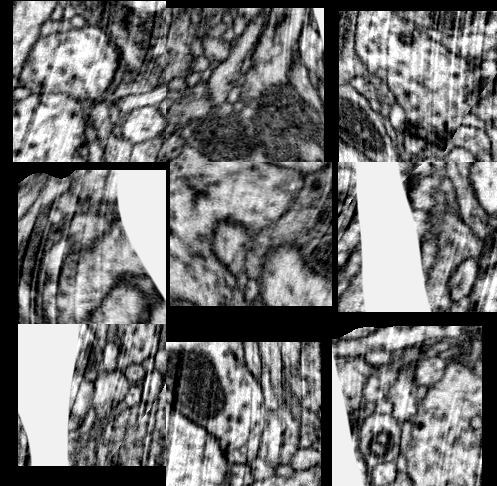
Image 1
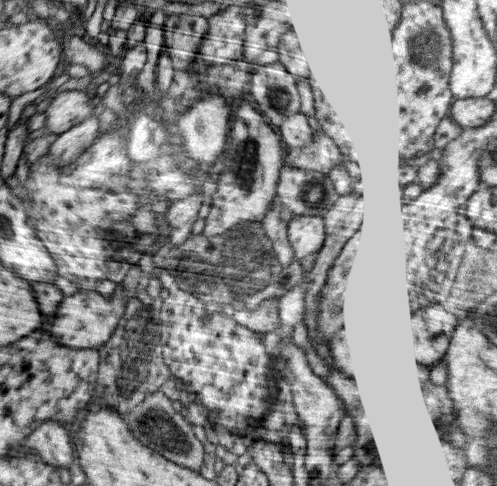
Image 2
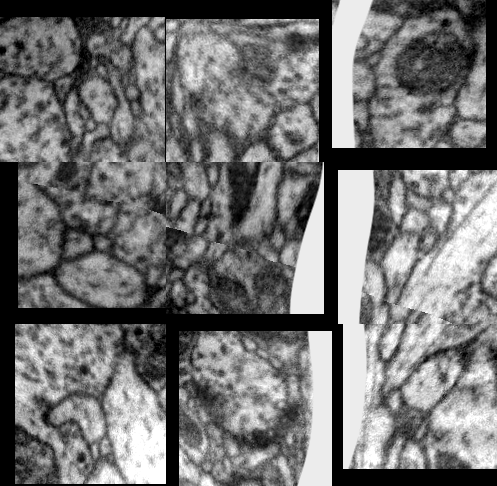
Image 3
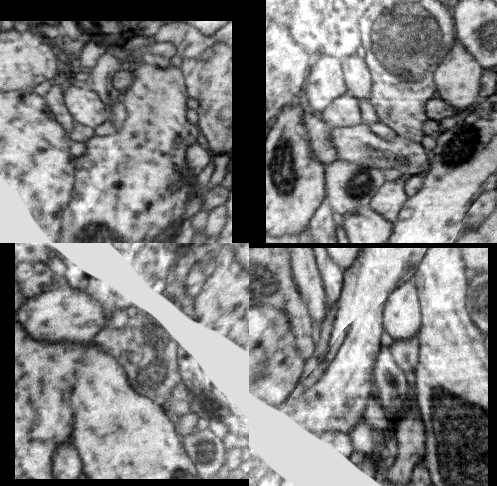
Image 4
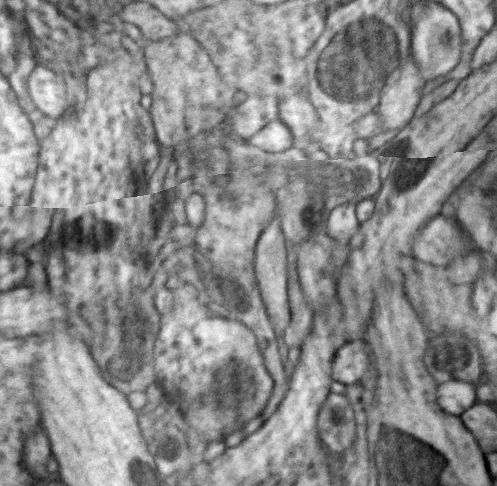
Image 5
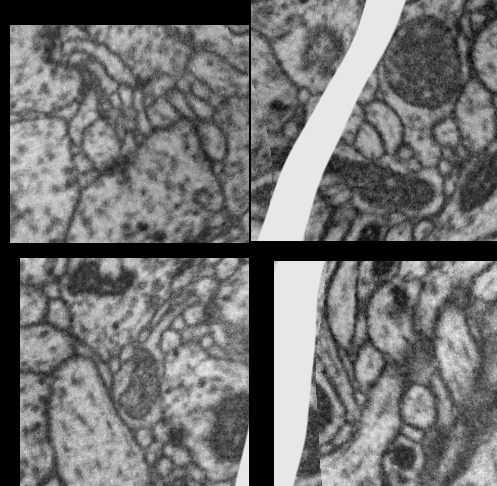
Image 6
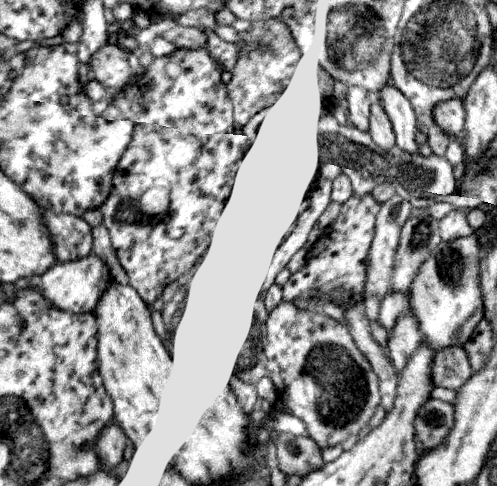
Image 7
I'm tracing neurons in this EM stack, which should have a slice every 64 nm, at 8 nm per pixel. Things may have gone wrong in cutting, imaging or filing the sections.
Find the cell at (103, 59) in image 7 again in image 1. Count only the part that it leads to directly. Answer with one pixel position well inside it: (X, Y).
(141, 123)

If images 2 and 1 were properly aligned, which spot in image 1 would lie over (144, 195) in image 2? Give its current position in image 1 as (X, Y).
(204, 60)

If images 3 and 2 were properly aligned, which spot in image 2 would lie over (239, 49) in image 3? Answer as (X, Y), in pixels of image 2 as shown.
(211, 25)

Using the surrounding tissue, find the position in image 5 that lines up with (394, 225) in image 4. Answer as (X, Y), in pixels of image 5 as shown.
(344, 254)

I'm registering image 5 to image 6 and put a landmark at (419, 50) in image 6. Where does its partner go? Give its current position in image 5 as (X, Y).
(359, 49)

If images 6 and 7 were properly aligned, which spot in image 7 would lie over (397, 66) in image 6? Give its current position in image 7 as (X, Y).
(412, 47)

